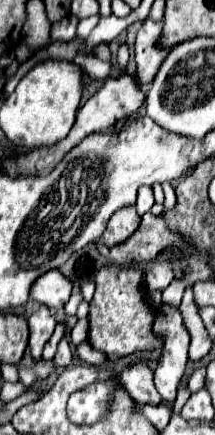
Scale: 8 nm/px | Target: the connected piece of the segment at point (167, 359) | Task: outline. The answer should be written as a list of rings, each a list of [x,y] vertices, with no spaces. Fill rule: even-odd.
[[[160,305],[160,313],[154,323],[154,331],[164,335],[162,359],[154,371],[154,383],[158,393],[166,403],[174,403],[180,379],[188,361],[188,345],[190,335],[182,323],[182,315],[178,309],[170,305]]]

